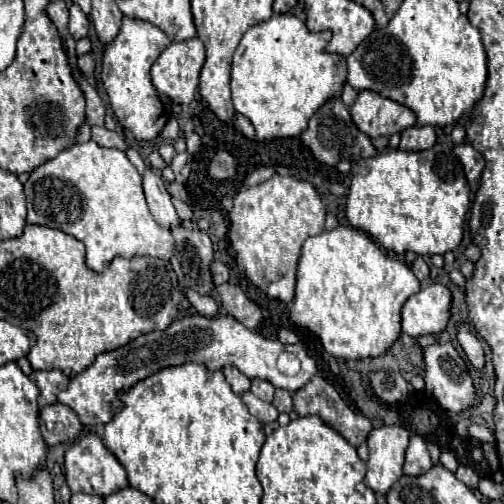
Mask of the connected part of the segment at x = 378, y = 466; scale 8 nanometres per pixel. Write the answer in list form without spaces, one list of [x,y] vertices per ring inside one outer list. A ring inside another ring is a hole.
[[[402,424],[372,428],[368,434],[368,472],[364,482],[374,490],[386,494],[390,486],[402,476],[404,452],[408,446],[410,430]]]

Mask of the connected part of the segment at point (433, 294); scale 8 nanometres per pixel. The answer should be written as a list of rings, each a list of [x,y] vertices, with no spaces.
[[[430,284],[420,292],[412,294],[402,306],[402,332],[416,338],[422,334],[438,334],[446,328],[450,318],[450,290],[442,284]]]

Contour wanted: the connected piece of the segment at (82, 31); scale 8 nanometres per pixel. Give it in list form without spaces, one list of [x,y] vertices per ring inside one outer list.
[[[72,4],[70,6],[70,34],[74,40],[80,40],[80,38],[88,38],[88,32],[90,32],[90,20],[88,16],[80,10],[80,6]]]

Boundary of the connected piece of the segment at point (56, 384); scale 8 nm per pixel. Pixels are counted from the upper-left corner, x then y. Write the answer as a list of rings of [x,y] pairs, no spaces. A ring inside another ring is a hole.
[[[54,370],[52,372],[32,372],[30,380],[40,390],[40,396],[38,396],[40,406],[48,406],[56,402],[56,394],[68,386],[68,378],[60,370],[56,372],[56,376],[54,376]]]

